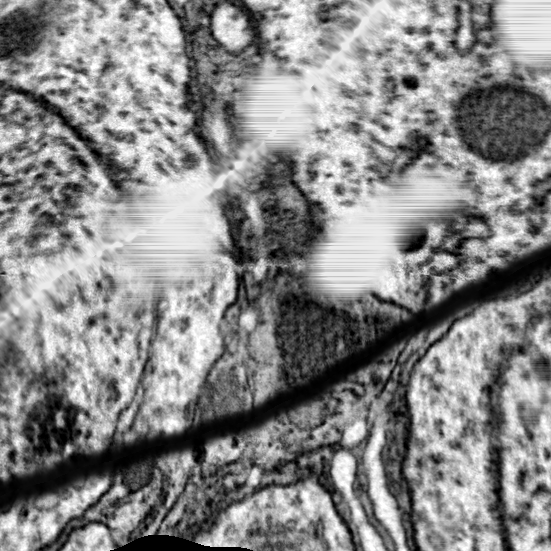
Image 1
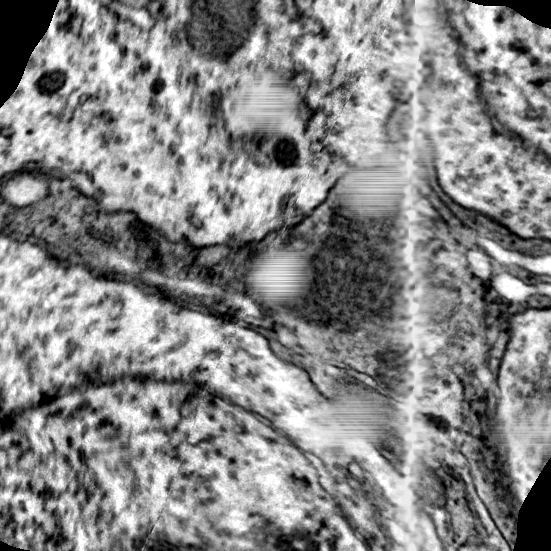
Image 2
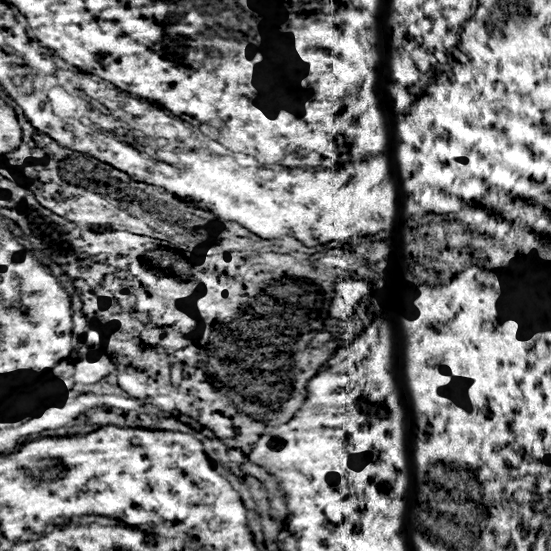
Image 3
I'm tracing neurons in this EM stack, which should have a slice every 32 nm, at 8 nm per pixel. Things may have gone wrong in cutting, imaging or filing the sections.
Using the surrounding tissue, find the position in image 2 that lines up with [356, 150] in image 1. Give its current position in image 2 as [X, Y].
[201, 175]

